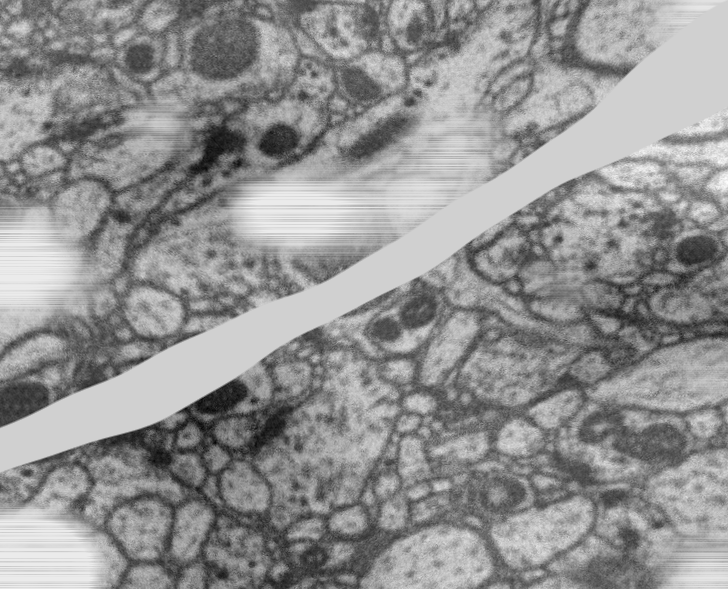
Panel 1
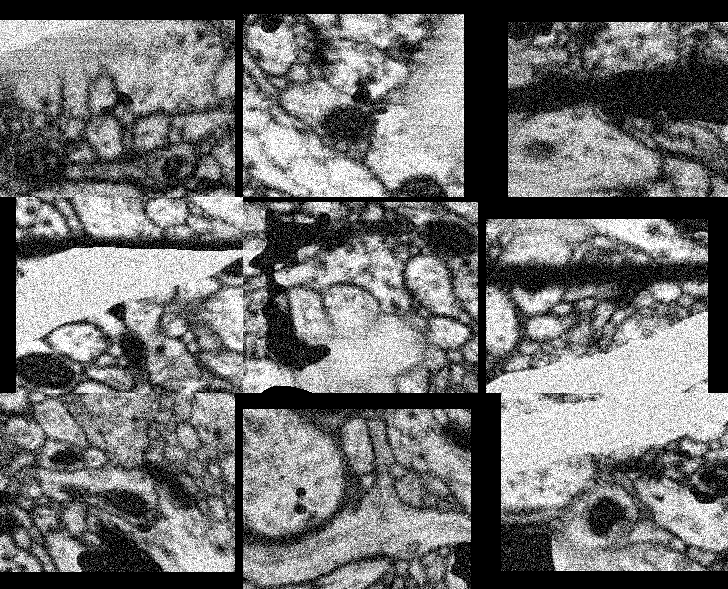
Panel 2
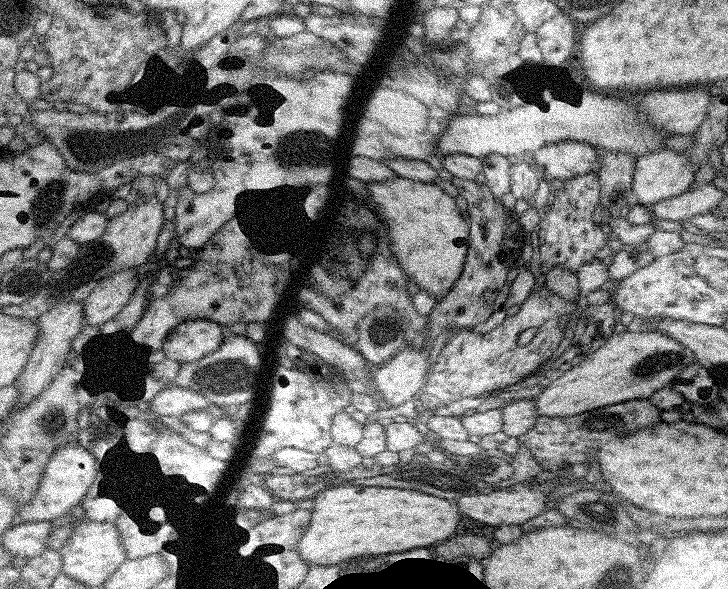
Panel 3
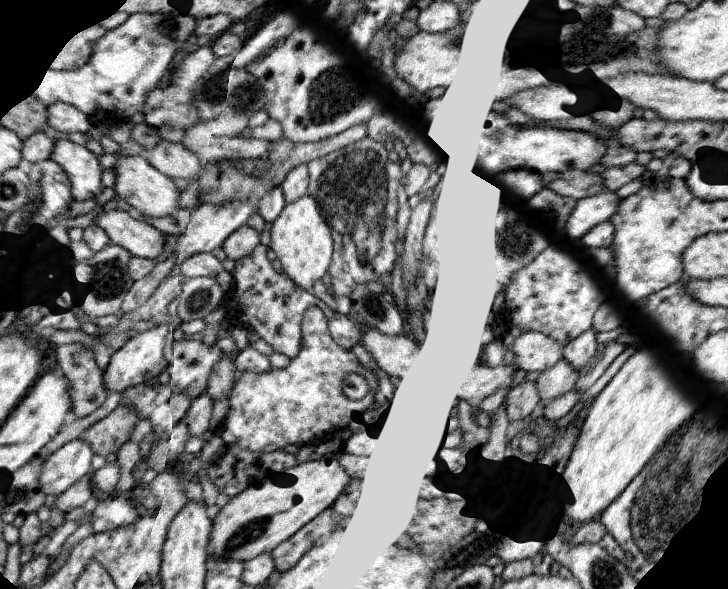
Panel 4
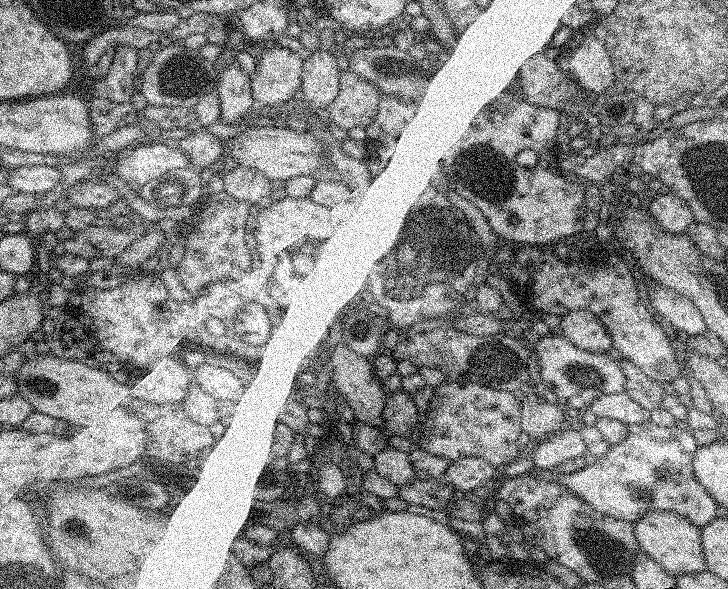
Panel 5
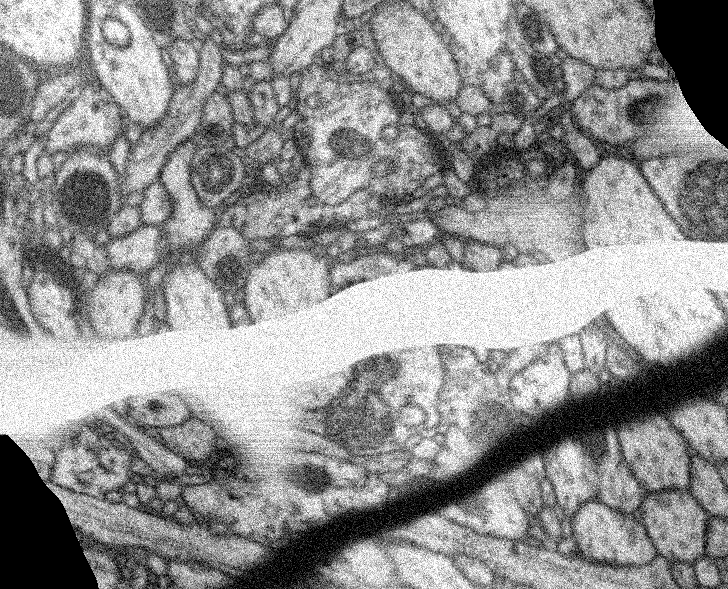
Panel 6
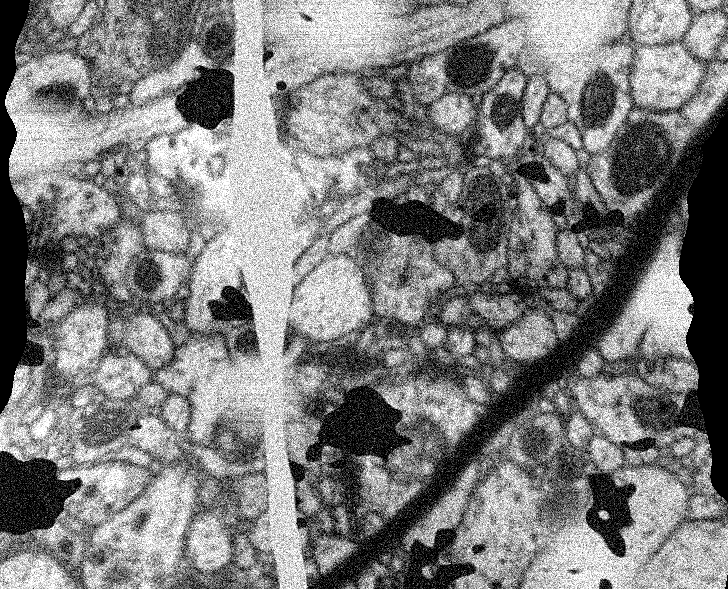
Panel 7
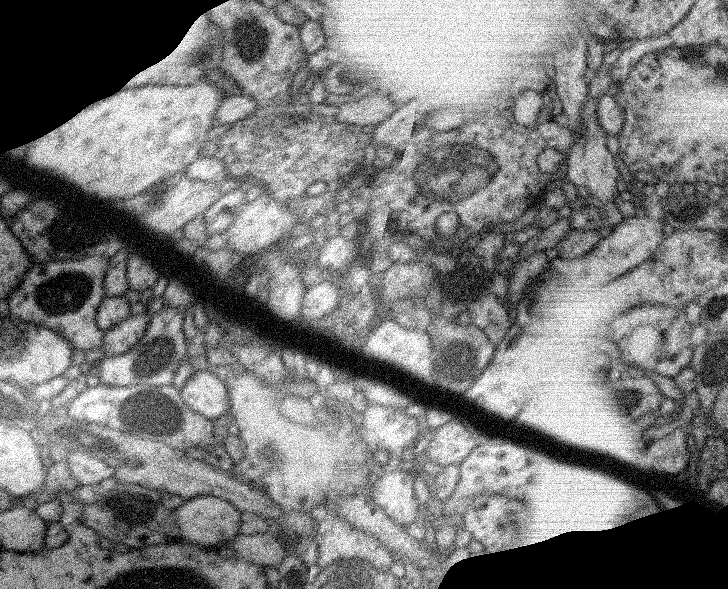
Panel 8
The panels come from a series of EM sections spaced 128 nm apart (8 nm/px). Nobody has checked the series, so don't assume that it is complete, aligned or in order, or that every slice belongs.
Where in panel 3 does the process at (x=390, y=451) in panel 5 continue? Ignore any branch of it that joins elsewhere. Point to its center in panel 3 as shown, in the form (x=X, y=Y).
(x=374, y=444)

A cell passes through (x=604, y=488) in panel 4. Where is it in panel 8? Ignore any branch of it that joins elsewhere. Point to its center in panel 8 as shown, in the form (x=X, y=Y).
(x=137, y=139)

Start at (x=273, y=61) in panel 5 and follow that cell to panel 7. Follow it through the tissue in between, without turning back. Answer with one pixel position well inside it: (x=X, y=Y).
(x=145, y=334)

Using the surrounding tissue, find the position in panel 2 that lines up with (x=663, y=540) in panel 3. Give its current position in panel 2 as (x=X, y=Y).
(x=559, y=531)

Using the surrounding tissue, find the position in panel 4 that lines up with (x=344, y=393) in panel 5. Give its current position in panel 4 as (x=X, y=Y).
(x=485, y=391)

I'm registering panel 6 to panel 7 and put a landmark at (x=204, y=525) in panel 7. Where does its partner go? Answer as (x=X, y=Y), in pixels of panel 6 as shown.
(x=183, y=92)

